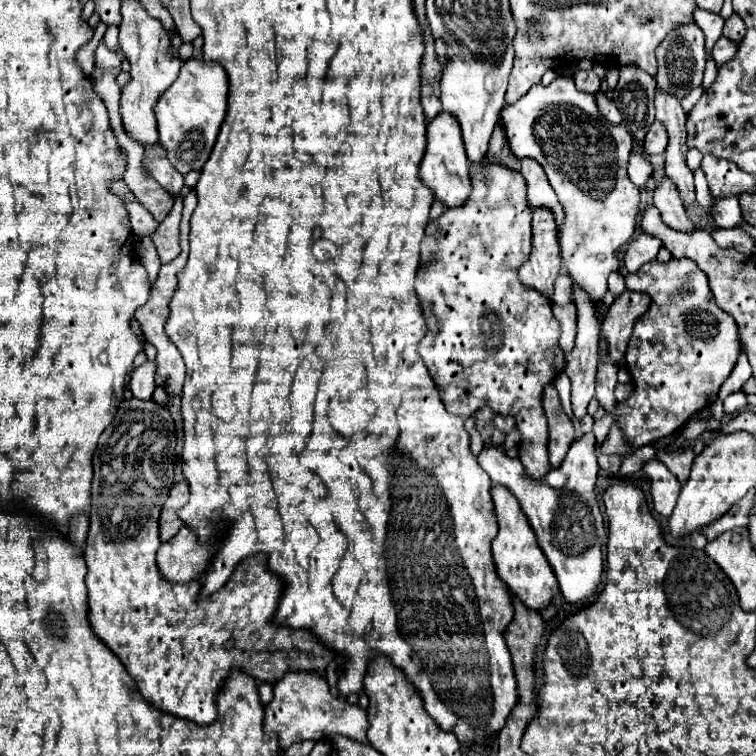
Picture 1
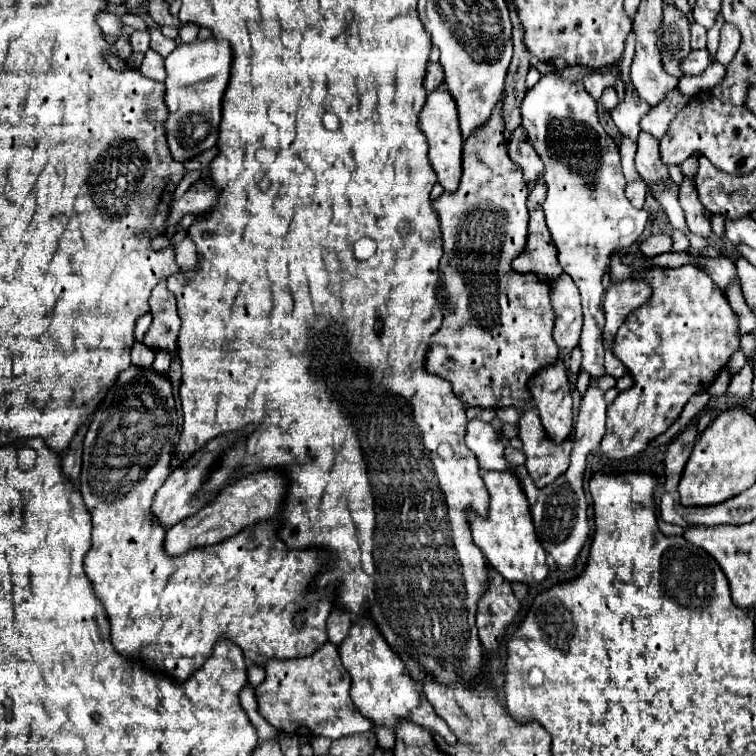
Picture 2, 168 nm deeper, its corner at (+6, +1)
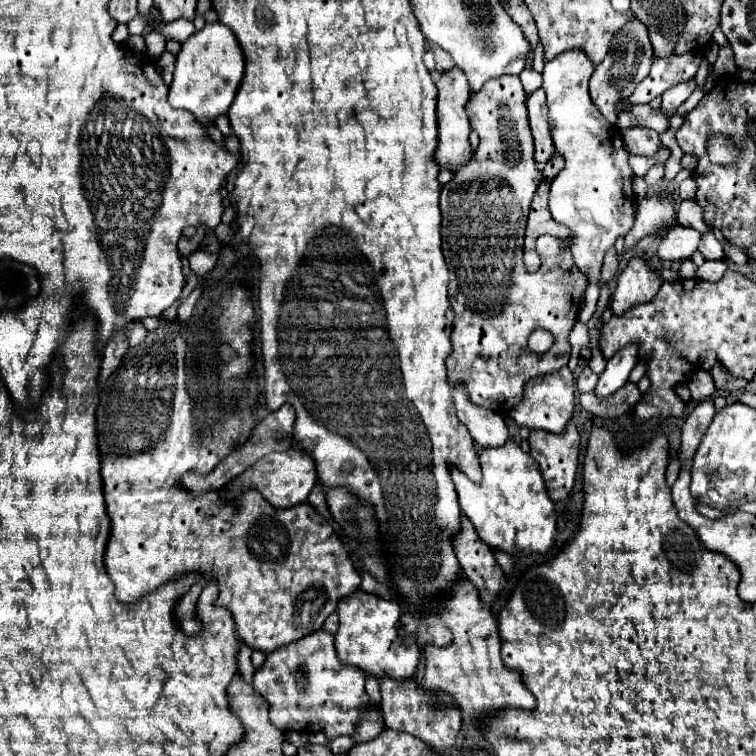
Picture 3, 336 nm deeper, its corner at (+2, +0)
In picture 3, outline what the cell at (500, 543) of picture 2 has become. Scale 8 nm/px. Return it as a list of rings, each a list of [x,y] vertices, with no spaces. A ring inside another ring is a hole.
[[[514,439],[496,449],[482,449],[478,459],[482,469],[480,483],[470,481],[458,467],[450,467],[450,475],[456,485],[460,509],[470,517],[482,541],[506,553],[546,553],[556,535],[556,511],[538,463]]]

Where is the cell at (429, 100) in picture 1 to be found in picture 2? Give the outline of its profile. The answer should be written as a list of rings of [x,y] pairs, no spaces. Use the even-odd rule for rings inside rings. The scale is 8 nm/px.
[[[430,62],[428,68],[426,68],[426,78],[424,78],[424,86],[426,86],[426,92],[434,92],[444,80],[444,72],[442,72],[442,66],[436,62]]]

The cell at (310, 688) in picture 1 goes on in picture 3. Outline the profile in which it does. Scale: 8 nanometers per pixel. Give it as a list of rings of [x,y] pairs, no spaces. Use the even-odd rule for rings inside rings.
[[[318,629],[300,641],[292,641],[290,645],[282,645],[268,653],[264,665],[256,669],[252,685],[268,701],[270,723],[274,727],[282,731],[324,731],[328,733],[328,739],[352,735],[356,721],[360,721],[362,717],[360,707],[368,701],[368,695],[364,691],[364,673],[360,669],[354,669],[352,665],[338,661],[334,635],[324,629]]]

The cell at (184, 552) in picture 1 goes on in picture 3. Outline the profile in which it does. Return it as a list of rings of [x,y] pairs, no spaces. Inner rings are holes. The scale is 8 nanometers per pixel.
[[[288,449],[284,453],[270,453],[246,469],[238,479],[234,479],[228,489],[226,497],[236,497],[244,487],[258,487],[258,491],[274,505],[274,507],[294,507],[308,499],[310,489],[316,483],[316,463],[312,455],[302,453],[298,449]]]

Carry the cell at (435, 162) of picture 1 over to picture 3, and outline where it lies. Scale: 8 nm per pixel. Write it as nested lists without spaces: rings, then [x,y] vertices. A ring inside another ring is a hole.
[[[452,67],[440,75],[440,79],[436,81],[436,89],[438,89],[438,149],[434,157],[438,165],[450,167],[454,171],[458,165],[466,163],[472,155],[472,147],[468,141],[468,135],[472,129],[464,113],[464,105],[470,99],[470,87],[462,69]]]

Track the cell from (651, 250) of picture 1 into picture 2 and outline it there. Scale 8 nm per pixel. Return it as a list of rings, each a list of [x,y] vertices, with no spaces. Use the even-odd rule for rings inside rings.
[[[652,234],[640,242],[640,252],[644,254],[646,260],[670,250],[672,250],[672,238],[668,234]]]

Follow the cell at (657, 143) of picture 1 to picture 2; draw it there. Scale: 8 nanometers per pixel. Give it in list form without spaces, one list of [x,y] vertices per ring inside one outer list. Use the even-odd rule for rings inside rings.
[[[678,90],[670,92],[670,96],[666,96],[666,100],[662,104],[658,104],[658,108],[652,108],[640,122],[642,132],[652,134],[656,140],[662,140],[670,122],[676,118],[676,114],[682,110],[682,106],[686,106],[688,96],[680,94]]]

